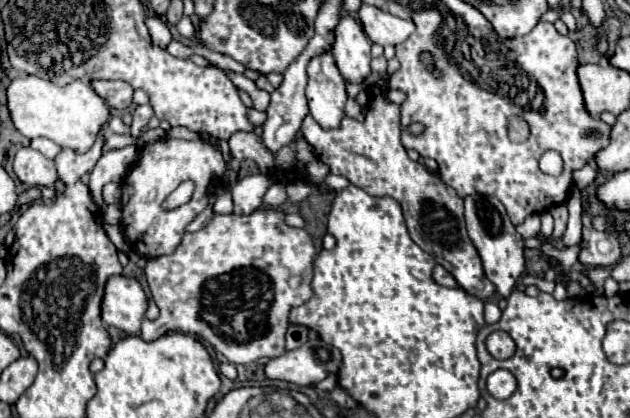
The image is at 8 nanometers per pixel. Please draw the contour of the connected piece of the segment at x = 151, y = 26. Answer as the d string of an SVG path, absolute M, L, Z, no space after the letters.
M148 16L148 18L146 18L146 28L148 28L148 32L150 32L152 42L154 42L156 46L160 46L160 48L166 48L168 42L172 40L166 22L160 20L160 18L156 18L156 16Z

